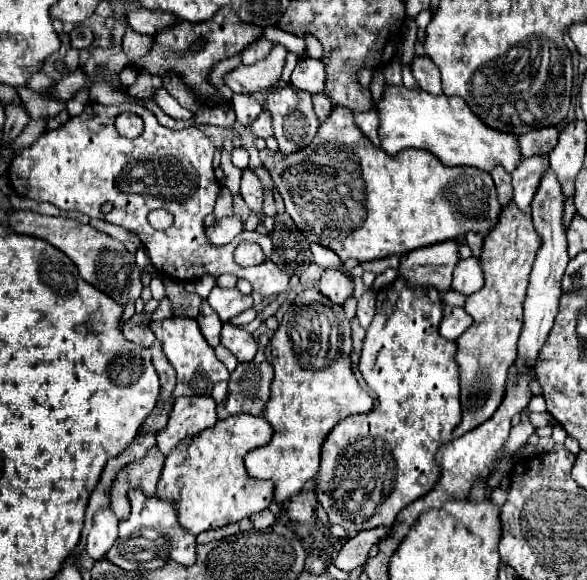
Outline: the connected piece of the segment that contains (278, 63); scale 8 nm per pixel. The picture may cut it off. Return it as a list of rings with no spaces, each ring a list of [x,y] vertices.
[[[276,43],[264,61],[256,61],[250,67],[238,65],[232,73],[226,75],[226,83],[234,93],[256,93],[256,91],[270,91],[278,87],[282,69],[286,65],[286,47]]]

